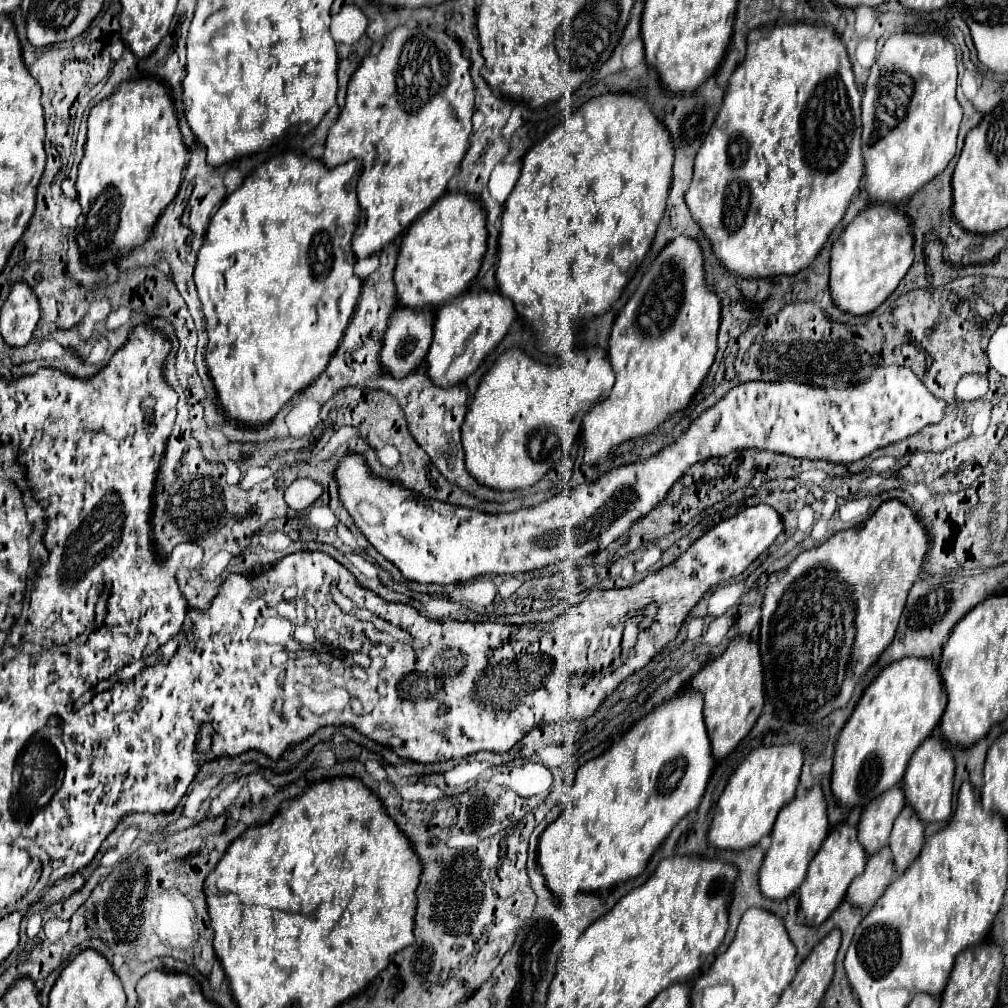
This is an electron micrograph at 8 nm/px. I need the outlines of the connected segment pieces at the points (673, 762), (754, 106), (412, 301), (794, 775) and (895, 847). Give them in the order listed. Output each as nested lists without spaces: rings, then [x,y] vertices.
[[[689,689],[665,701],[639,723],[635,723],[619,743],[597,759],[587,761],[579,771],[573,789],[569,791],[569,805],[563,813],[541,833],[537,845],[537,865],[545,877],[549,891],[559,897],[563,893],[591,893],[611,889],[621,881],[637,877],[649,857],[667,839],[671,829],[693,809],[705,793],[713,771],[711,745],[703,723],[703,697],[691,695]]]
[[[795,23],[795,25],[771,25],[767,31],[765,29],[751,31],[751,35],[747,37],[747,57],[729,79],[723,107],[721,107],[715,123],[711,125],[711,131],[707,133],[701,149],[697,153],[693,183],[685,193],[685,203],[687,203],[695,223],[701,227],[705,237],[711,241],[713,253],[719,259],[721,267],[731,277],[737,277],[737,279],[763,279],[763,277],[797,273],[797,271],[809,267],[811,261],[821,251],[821,247],[825,245],[825,241],[829,239],[831,231],[843,219],[843,215],[849,207],[849,201],[859,187],[861,177],[863,177],[861,93],[853,79],[853,69],[851,69],[847,49],[845,49],[841,37],[835,33],[835,29]]]
[[[445,193],[425,211],[405,233],[397,267],[395,287],[399,307],[439,309],[447,299],[461,295],[469,281],[479,273],[487,249],[487,227],[479,203],[467,193]]]
[[[795,743],[753,749],[729,777],[717,801],[707,831],[707,841],[717,849],[733,849],[733,851],[743,851],[747,847],[757,845],[765,835],[771,833],[779,809],[785,807],[795,797],[801,767],[803,753],[801,747]]]
[[[905,805],[889,837],[889,847],[893,851],[897,875],[901,875],[919,857],[919,851],[925,839],[923,831],[925,831],[925,825],[919,821],[915,811],[911,811],[911,807]]]

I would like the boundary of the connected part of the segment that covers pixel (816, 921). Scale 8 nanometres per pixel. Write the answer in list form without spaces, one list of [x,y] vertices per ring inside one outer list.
[[[845,823],[837,825],[823,841],[819,853],[813,857],[807,879],[799,887],[799,911],[807,925],[821,925],[835,911],[835,907],[839,907],[839,903],[845,899],[849,883],[863,873],[865,863],[867,853],[857,839],[857,829]]]

